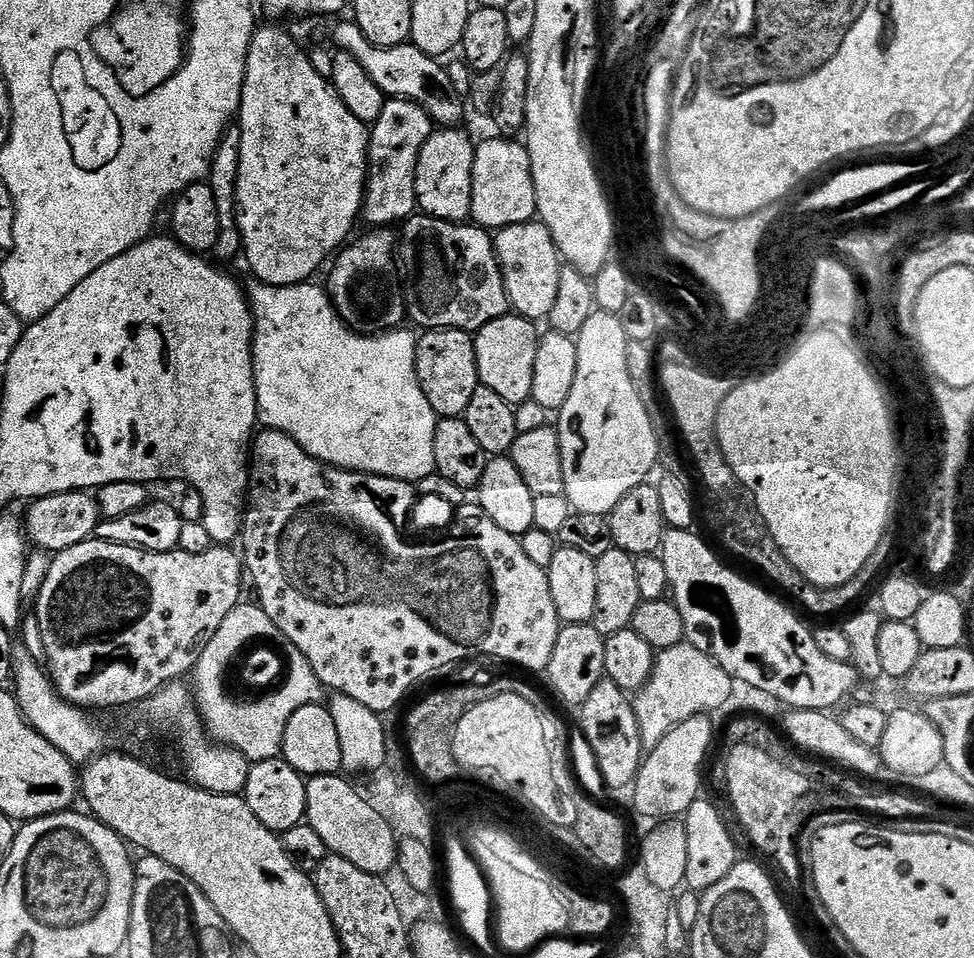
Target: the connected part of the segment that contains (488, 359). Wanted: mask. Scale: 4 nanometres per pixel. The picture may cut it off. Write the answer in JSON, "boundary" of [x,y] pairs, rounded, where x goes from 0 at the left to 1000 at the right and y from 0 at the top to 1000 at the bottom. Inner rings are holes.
{"boundary":[[[521,328],[513,332],[508,332],[505,336],[500,336],[492,346],[488,348],[489,377],[491,378],[491,390],[496,404],[508,407],[520,420],[527,424],[546,416],[548,407],[548,377],[552,375],[552,361],[554,360],[555,348],[550,347],[551,339],[538,330]]]}

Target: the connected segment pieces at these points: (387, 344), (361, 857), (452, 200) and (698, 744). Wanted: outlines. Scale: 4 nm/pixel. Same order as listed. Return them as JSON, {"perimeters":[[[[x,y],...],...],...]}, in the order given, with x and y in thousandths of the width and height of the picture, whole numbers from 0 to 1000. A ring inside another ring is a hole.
{"perimeters":[[[[259,294],[253,301],[255,312],[259,318],[261,344],[259,347],[259,377],[261,378],[261,399],[263,400],[263,433],[271,447],[281,447],[286,451],[298,453],[314,474],[326,478],[333,484],[342,484],[345,489],[354,489],[360,493],[379,493],[396,499],[409,499],[420,503],[436,501],[448,493],[448,475],[446,474],[446,449],[448,448],[448,429],[437,420],[437,411],[433,411],[433,403],[427,389],[427,356],[428,348],[416,344],[399,344],[389,349],[371,349],[353,337],[347,324],[341,318],[341,310],[324,294],[299,296],[298,299],[281,299]]],[[[349,808],[322,810],[315,815],[316,851],[314,858],[318,862],[322,862],[322,866],[326,866],[331,879],[335,879],[340,892],[355,896],[355,900],[363,900],[363,904],[368,904],[368,908],[376,908],[385,914],[394,914],[403,909],[409,902],[408,865],[403,864],[400,858],[396,858],[396,854],[392,854],[392,850],[388,850],[388,846],[384,846],[384,841],[380,841],[380,837],[372,830],[372,827],[369,827],[359,815],[352,814],[351,811],[352,809]]],[[[456,132],[445,137],[444,142],[433,152],[427,178],[427,212],[430,220],[446,229],[460,230],[462,233],[475,234],[485,224],[485,178],[489,150],[468,132]]],[[[726,744],[704,751],[664,786],[649,822],[651,841],[659,853],[671,858],[698,854],[718,834],[719,804],[733,770],[730,752]]]]}

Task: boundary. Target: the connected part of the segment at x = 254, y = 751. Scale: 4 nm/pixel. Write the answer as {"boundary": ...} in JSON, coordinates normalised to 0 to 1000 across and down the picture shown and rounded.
{"boundary":[[[247,628],[243,630],[236,641],[232,641],[228,653],[224,653],[220,666],[207,678],[199,698],[201,706],[201,716],[199,715],[200,739],[205,744],[208,758],[213,767],[217,769],[223,778],[230,778],[239,781],[244,787],[248,787],[259,797],[264,797],[270,793],[276,793],[290,786],[290,775],[294,766],[294,754],[298,754],[298,748],[310,737],[319,735],[333,735],[335,731],[335,719],[333,713],[322,704],[322,695],[310,687],[310,678],[302,674],[302,670],[296,668],[296,708],[295,710],[312,710],[312,722],[308,727],[279,727],[283,724],[271,724],[268,731],[255,731],[259,729],[243,729],[230,723],[230,693],[234,693],[234,685],[251,672],[251,668],[259,668],[259,664],[279,664],[285,670],[295,668],[294,662],[281,653],[281,648],[275,644],[273,637],[267,635],[266,629]]]}

